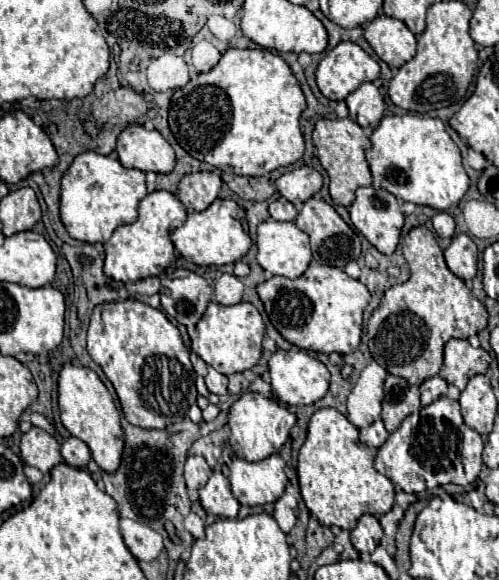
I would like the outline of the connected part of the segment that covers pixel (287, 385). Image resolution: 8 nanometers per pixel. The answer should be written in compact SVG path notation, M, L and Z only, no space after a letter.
M278 349L270 361L270 377L272 377L272 389L278 397L278 401L286 405L310 405L318 399L322 399L330 385L330 373L326 365L314 357L310 357L306 351L282 351Z

